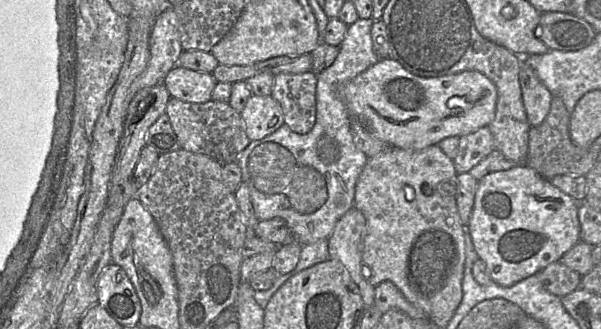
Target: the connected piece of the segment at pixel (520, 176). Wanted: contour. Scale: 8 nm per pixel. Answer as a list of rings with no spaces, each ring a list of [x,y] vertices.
[[[517,164],[507,170],[489,173],[477,184],[468,231],[478,259],[486,265],[493,283],[512,286],[537,274],[549,264],[559,261],[580,240],[579,203],[531,167]]]

